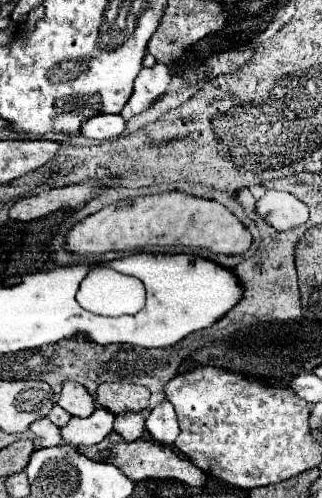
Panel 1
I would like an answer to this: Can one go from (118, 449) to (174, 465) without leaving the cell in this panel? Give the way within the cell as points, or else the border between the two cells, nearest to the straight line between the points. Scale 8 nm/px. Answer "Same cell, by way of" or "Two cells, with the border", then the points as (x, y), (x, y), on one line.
Same cell, by way of (146, 457)

